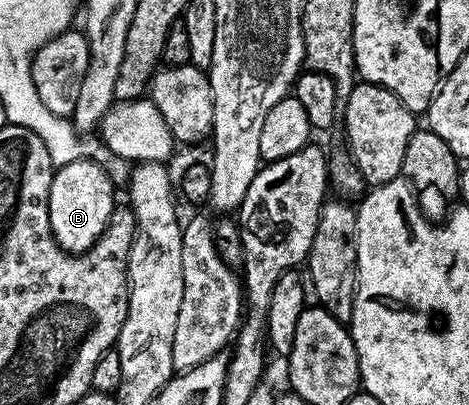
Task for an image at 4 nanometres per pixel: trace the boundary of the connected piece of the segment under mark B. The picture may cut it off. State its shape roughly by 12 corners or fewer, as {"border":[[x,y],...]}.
{"border":[[94,161],[48,181],[50,226],[66,253],[88,251],[112,211],[114,185]]}

